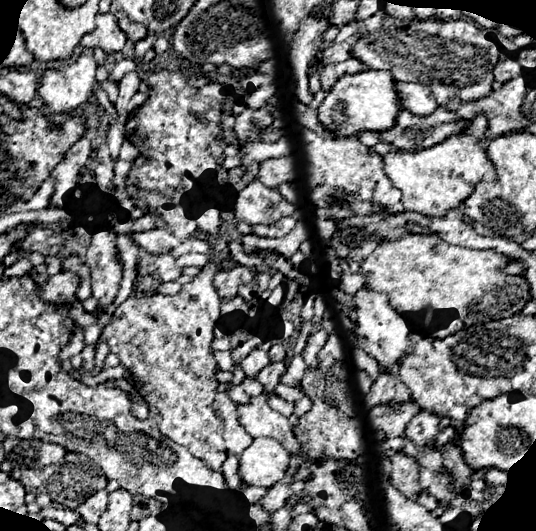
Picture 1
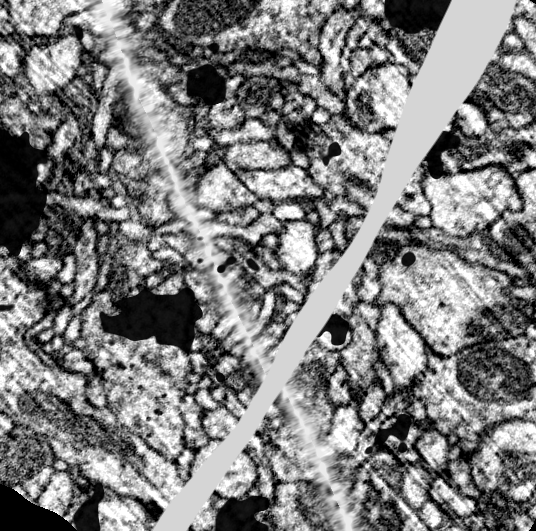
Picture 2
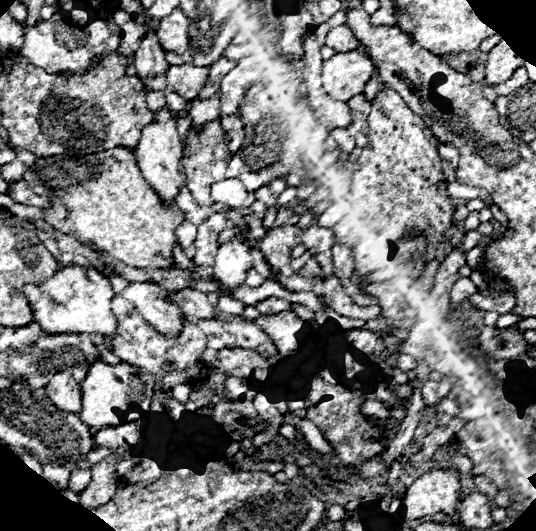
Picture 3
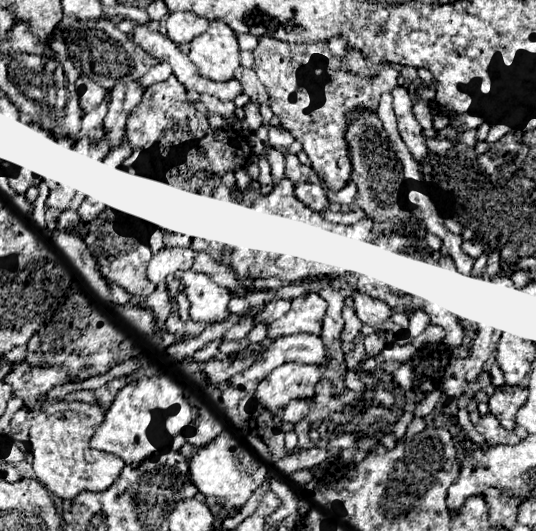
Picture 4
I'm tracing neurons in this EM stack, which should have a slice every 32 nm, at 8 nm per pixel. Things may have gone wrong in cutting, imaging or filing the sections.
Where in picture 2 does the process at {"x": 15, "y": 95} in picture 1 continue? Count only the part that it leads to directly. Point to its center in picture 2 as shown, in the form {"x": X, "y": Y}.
{"x": 3, "y": 55}

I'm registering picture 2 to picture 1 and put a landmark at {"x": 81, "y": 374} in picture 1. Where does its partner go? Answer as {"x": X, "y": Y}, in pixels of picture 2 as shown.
{"x": 46, "y": 351}

